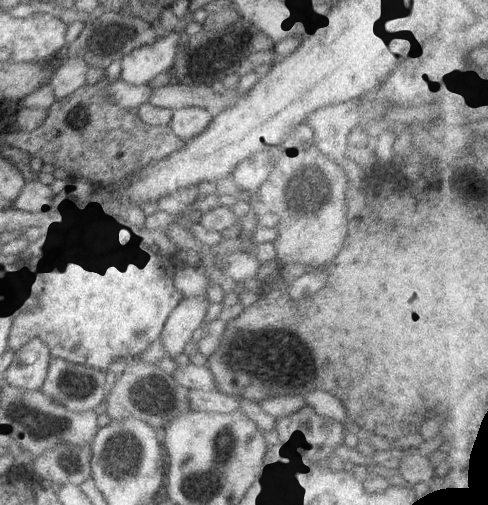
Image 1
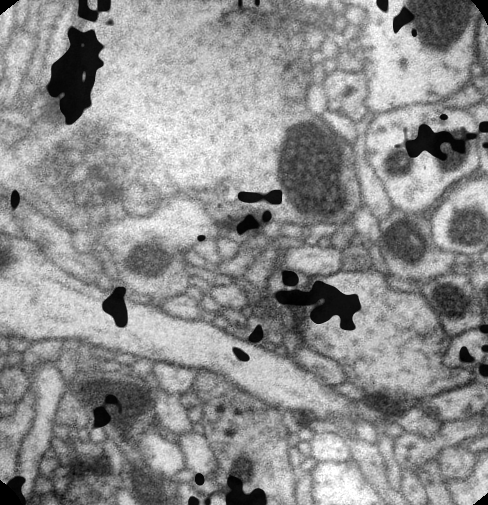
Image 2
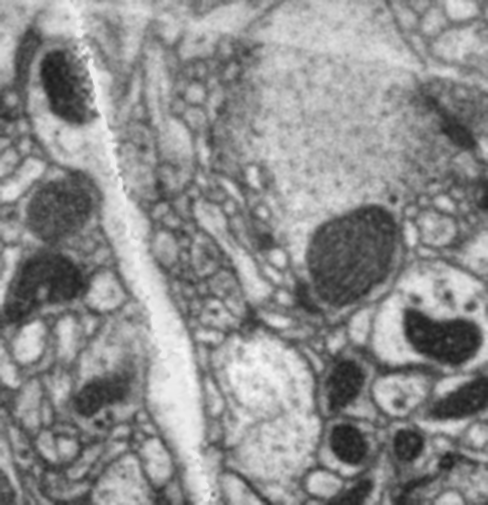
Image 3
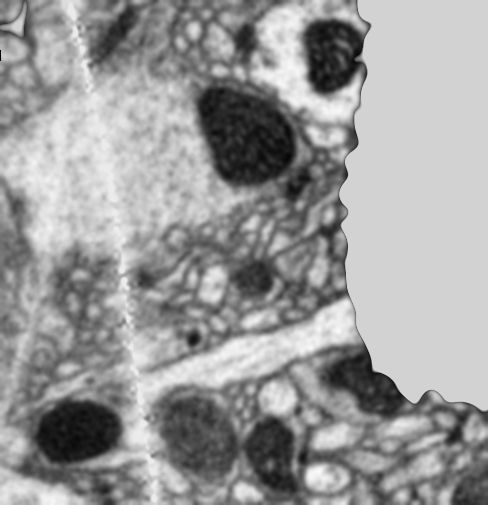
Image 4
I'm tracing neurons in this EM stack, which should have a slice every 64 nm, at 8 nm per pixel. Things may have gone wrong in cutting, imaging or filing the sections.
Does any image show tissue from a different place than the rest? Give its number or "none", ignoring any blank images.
none

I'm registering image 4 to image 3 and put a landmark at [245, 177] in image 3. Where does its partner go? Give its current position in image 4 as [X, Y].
[176, 247]

